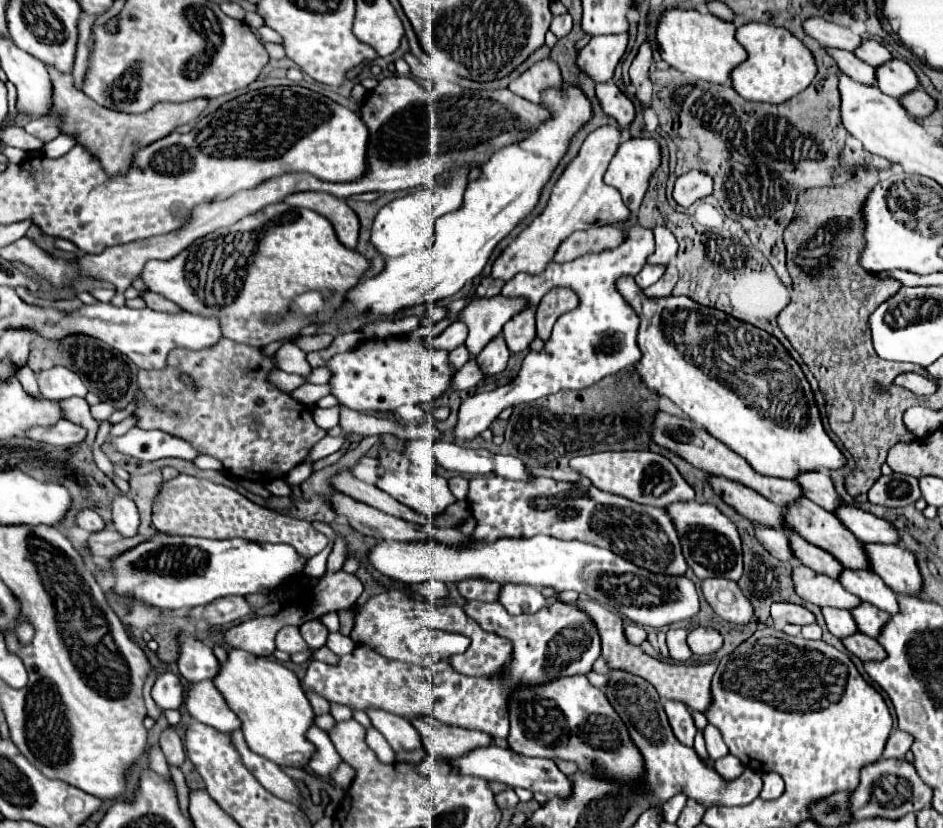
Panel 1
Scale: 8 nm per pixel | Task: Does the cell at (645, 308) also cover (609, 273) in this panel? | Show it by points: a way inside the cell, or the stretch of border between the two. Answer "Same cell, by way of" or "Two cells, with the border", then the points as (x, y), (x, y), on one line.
Two cells, with the border (631, 369), (641, 358), (641, 350), (636, 340), (639, 316), (630, 305), (627, 305), (618, 288), (616, 288), (615, 283), (621, 277), (634, 276)

